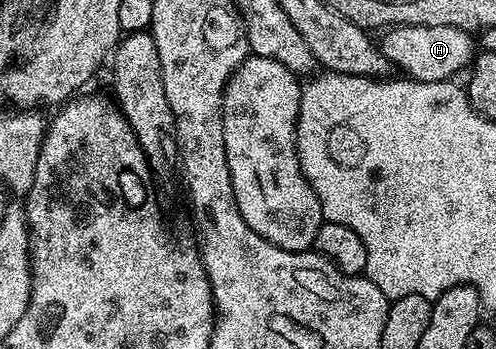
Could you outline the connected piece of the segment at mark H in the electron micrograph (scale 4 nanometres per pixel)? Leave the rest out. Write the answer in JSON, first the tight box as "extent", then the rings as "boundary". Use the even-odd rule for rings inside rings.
{"extent":[381,25,477,81],"boundary":[[[397,25],[386,30],[386,32],[382,34],[382,37],[383,41],[381,40],[381,48],[383,54],[385,55],[385,59],[390,61],[396,70],[400,69],[400,71],[403,72],[400,74],[406,75],[408,78],[410,78],[410,80],[413,81],[446,81],[448,79],[454,78],[456,76],[454,73],[459,73],[462,71],[462,69],[464,72],[464,70],[470,66],[477,53],[477,45],[475,49],[474,43],[471,42],[472,34],[466,29],[458,29],[457,27],[413,27],[412,25]]]}

